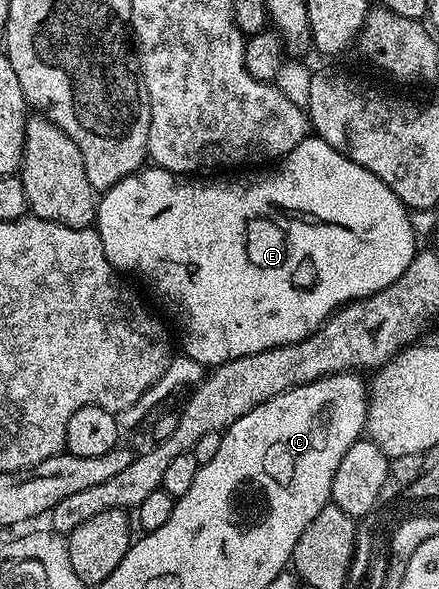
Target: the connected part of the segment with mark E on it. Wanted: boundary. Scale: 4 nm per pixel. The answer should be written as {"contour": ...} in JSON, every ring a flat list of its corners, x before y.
{"contour":[[307,136,277,164,251,174,254,174,251,178,230,178,227,182,201,182,198,179,201,177,173,174,171,170,150,164,120,180,115,186,101,191,96,202,96,229,104,248,104,256,115,270,131,270,154,289,155,296,162,301,163,308,174,317,174,322,178,325,178,334,182,337,181,353,199,362,203,368,223,366,226,362,240,360,240,356,252,356,268,348,304,340,312,332,319,330,323,322,341,306,354,302,357,298,372,296,388,288,388,284,400,280,400,276,404,276,404,268,412,264,416,253,416,231,410,222,411,211,407,210,396,192,392,192,392,188,388,188,384,180,368,172,368,168,336,152,336,148,332,148,332,144,322,138]]}

